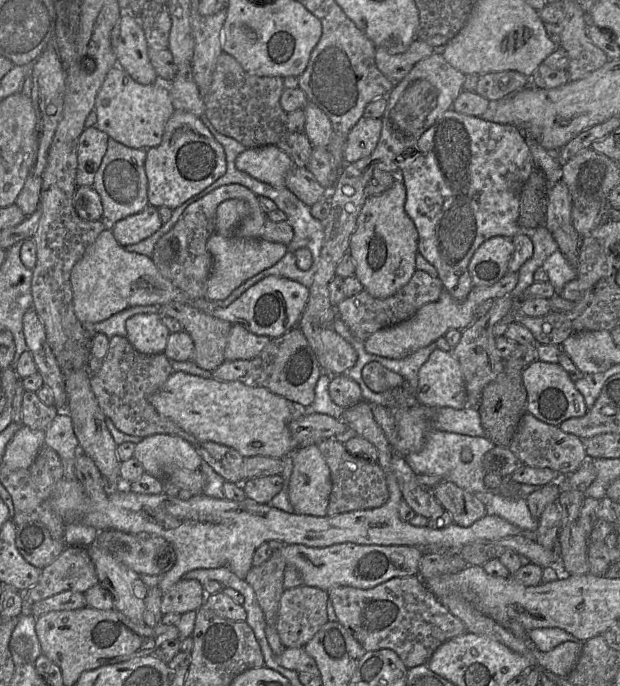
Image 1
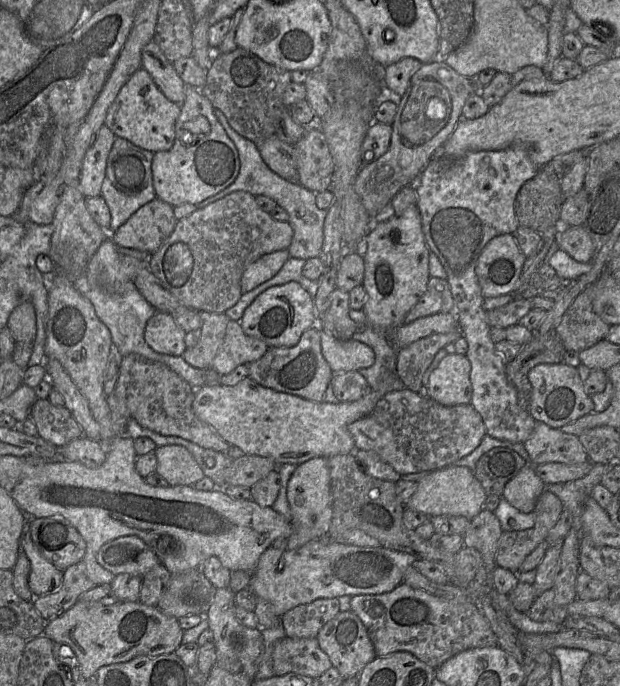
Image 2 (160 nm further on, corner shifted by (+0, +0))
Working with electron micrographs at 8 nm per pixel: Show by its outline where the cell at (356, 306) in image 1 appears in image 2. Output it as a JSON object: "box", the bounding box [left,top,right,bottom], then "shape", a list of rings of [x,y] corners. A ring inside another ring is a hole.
{"box":[404,276,455,324],"shape":[[[430,276],[426,292],[406,315],[404,324],[421,317],[454,312],[454,310],[455,301],[447,279]]]}

